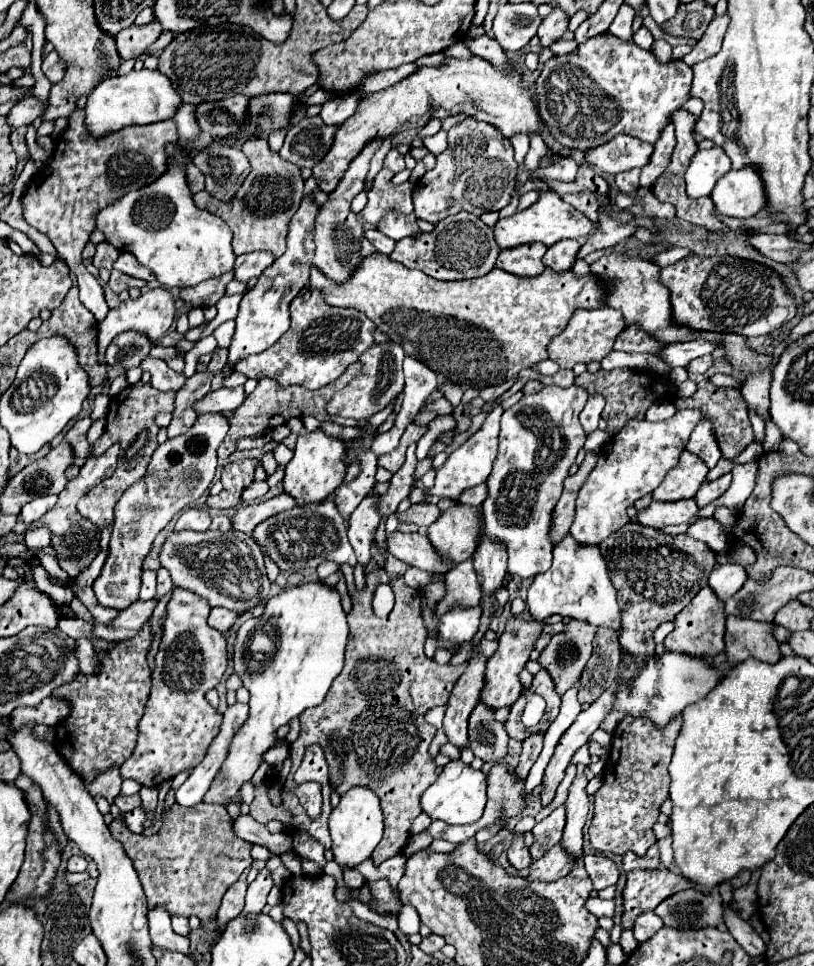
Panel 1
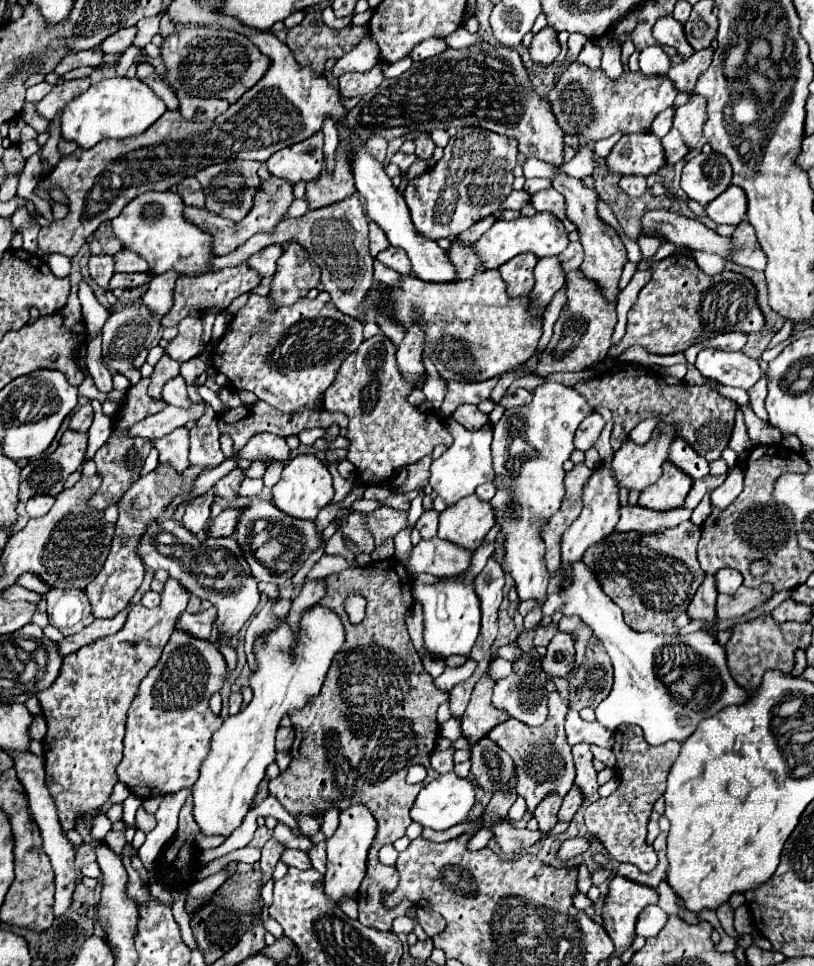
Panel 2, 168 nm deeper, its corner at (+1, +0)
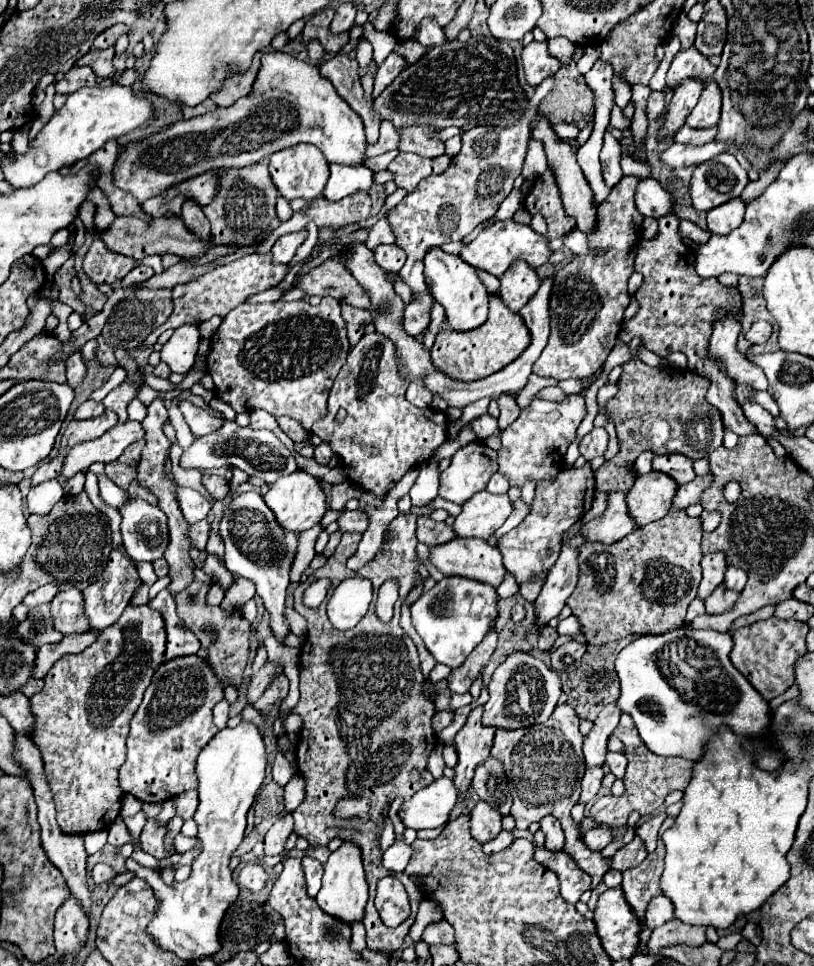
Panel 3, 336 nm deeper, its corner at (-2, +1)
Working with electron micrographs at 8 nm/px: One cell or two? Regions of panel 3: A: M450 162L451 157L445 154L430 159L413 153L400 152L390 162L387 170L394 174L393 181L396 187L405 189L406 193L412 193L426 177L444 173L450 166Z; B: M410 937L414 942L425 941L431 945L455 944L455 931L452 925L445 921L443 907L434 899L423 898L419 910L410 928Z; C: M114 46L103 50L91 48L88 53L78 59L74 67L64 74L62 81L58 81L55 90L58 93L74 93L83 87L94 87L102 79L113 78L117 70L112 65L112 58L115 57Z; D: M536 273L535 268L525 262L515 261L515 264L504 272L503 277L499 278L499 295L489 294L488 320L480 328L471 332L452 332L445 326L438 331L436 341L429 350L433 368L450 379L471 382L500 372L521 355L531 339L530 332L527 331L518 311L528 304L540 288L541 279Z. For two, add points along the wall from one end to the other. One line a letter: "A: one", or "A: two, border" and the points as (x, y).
A: one
B: two, border (444, 920), (431, 922), (423, 930), (421, 939)
C: two, border (75, 64), (89, 66), (99, 80)
D: two, border (499, 295), (501, 300), (517, 313)

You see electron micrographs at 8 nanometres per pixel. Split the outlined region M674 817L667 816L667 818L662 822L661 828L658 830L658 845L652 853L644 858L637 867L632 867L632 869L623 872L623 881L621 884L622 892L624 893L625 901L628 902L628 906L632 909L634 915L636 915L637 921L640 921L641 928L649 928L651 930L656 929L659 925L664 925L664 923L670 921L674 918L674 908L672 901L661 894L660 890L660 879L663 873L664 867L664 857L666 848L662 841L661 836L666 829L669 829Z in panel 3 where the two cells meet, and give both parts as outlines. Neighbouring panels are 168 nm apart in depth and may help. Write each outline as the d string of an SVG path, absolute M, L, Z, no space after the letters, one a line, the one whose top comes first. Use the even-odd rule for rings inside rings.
M667 816L658 830L658 845L652 853L644 858L637 867L623 872L623 881L621 884L625 901L636 915L637 921L640 921L641 928L645 928L645 912L650 900L661 894L660 879L663 873L664 857L666 848L661 836L666 829L669 829L674 817Z
M660 894L649 901L645 912L645 928L656 929L659 925L674 918L674 908L672 901Z

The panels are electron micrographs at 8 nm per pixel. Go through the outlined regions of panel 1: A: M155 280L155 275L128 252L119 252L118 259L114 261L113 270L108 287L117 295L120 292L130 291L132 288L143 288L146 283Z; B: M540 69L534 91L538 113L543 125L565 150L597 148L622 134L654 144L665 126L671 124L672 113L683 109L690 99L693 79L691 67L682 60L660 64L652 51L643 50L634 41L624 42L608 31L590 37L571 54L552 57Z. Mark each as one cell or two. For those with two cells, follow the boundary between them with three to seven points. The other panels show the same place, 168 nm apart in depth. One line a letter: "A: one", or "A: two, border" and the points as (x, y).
A: two, border (113, 269), (122, 271), (129, 276), (141, 278), (146, 282)
B: one

